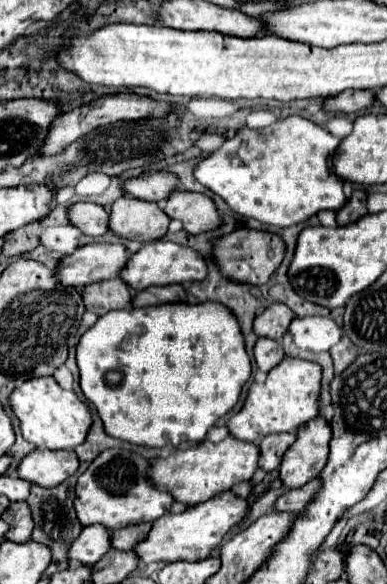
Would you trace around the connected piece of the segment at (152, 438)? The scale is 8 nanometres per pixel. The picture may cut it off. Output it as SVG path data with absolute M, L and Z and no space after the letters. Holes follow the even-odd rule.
M205 301L205 303L197 303L197 305L161 303L161 305L153 305L153 307L131 307L131 309L115 309L111 313L105 313L79 339L77 365L79 365L79 373L81 373L81 391L97 407L97 411L103 419L105 431L111 437L117 437L117 439L123 439L123 441L129 441L129 443L137 443L137 445L147 445L147 447L165 447L167 443L179 445L179 437L183 437L183 435L191 441L201 441L207 435L209 427L213 427L225 413L229 413L235 407L235 403L239 401L243 385L251 377L251 359L245 351L245 339L243 339L243 331L239 327L239 321L229 307L225 307L221 303L215 303L215 301ZM117 371L121 371L121 373L109 383L107 377L111 373L117 373Z

